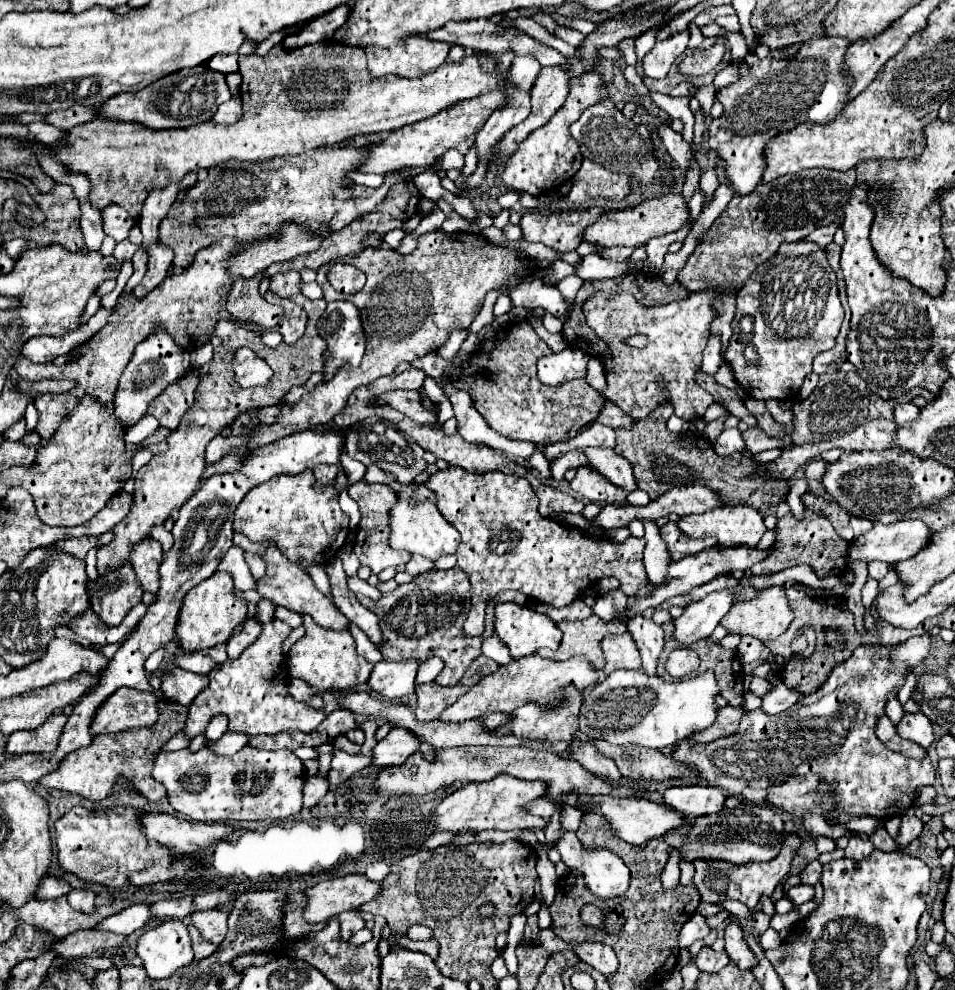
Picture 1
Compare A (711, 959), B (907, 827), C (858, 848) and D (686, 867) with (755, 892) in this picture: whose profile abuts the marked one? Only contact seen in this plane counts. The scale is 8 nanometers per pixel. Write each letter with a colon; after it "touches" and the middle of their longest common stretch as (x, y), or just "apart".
A: apart
B: apart
C: apart
D: touches (694, 873)

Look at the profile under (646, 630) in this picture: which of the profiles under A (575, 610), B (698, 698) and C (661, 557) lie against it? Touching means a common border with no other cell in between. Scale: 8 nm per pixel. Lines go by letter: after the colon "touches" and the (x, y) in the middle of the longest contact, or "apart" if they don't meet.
A: apart
B: touches (647, 673)
C: apart

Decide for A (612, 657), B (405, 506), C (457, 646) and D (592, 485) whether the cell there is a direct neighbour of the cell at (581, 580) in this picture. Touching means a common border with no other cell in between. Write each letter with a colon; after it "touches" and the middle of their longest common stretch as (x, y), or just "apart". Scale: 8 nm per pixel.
A: apart
B: touches (450, 525)
C: touches (469, 601)
D: apart

